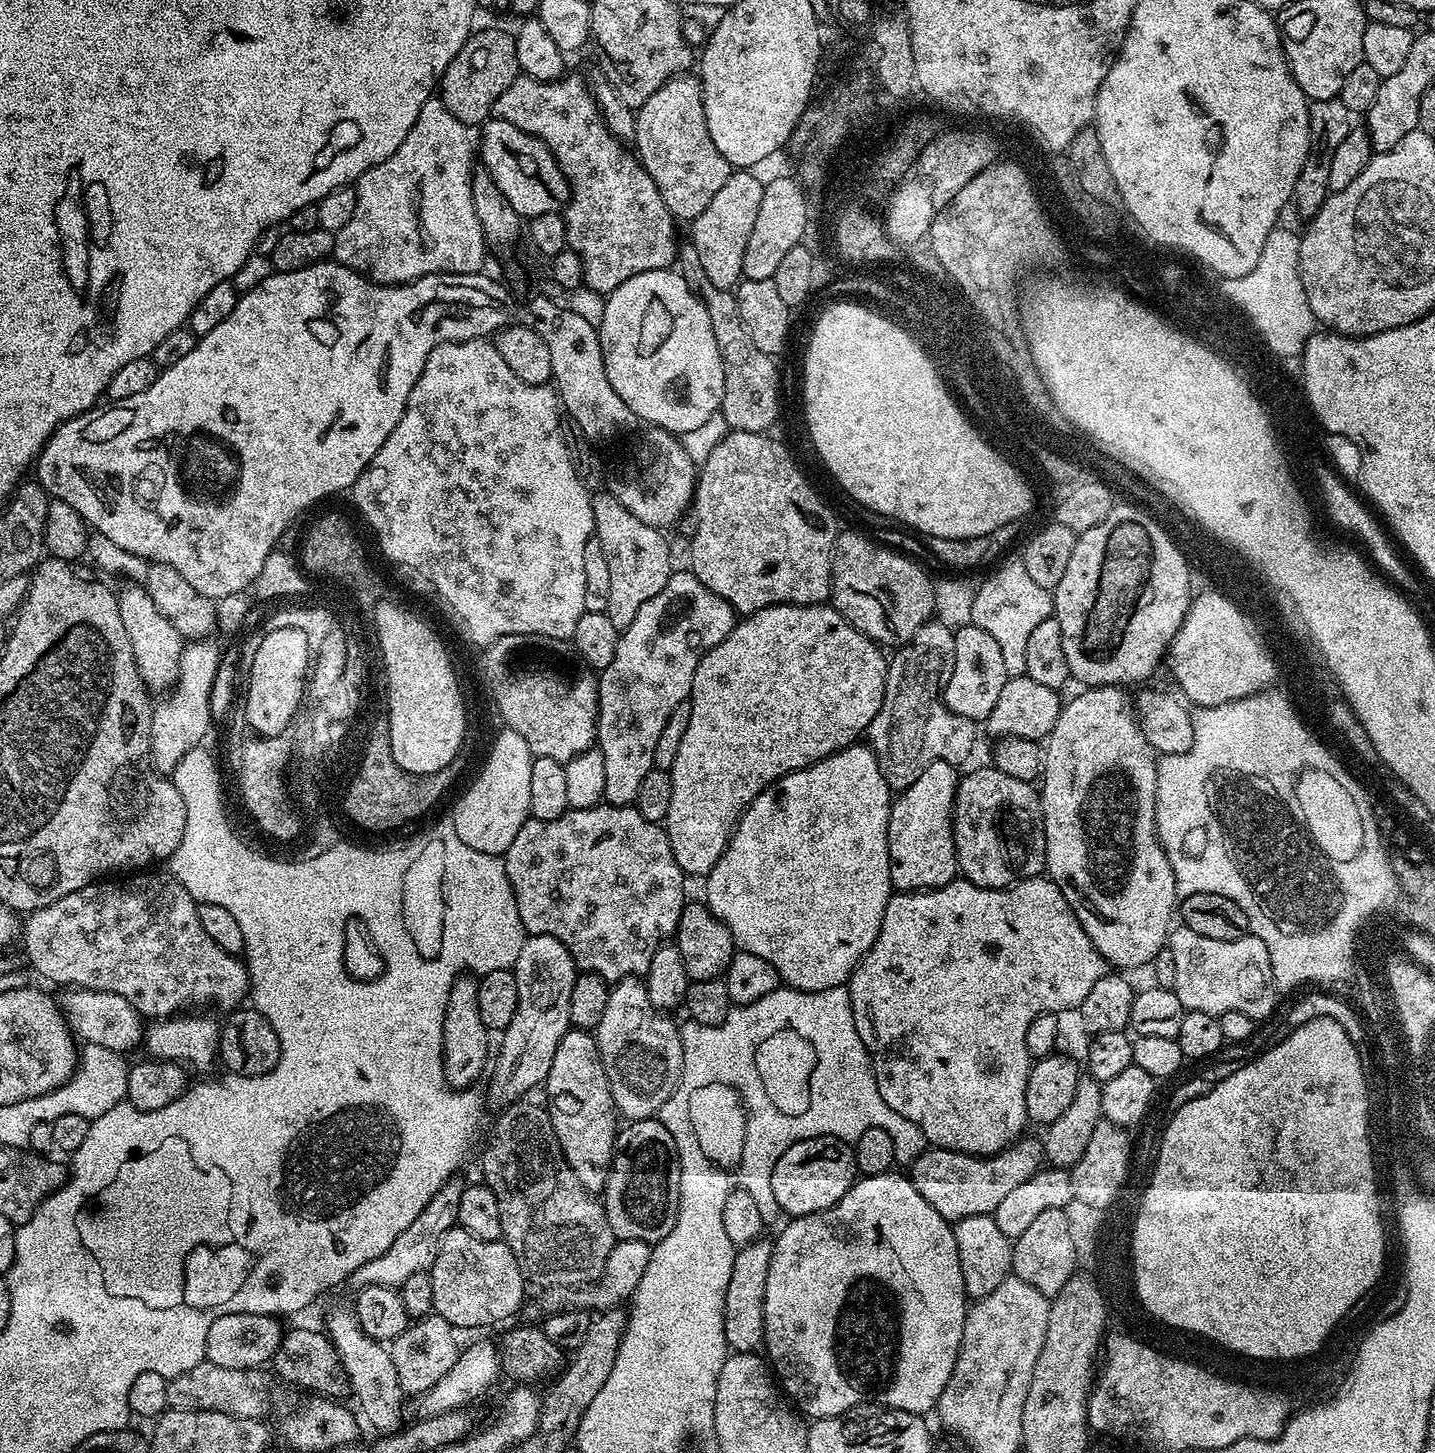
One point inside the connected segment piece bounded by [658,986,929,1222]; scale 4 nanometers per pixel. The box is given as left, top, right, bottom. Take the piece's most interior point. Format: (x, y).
(819, 1082)

